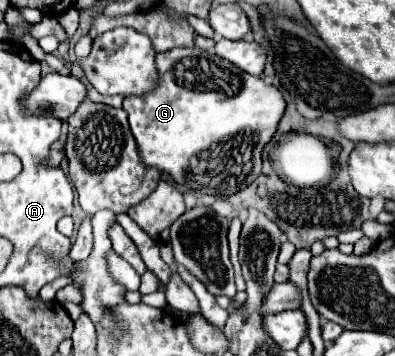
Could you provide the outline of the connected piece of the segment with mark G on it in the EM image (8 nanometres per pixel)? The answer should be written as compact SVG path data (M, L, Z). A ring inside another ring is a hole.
M196 46L162 52L156 56L156 66L160 74L158 86L144 96L124 98L124 110L128 112L128 122L142 160L148 166L168 172L176 184L204 194L230 196L252 184L260 176L262 150L272 140L286 110L282 92L214 52L206 52Z

